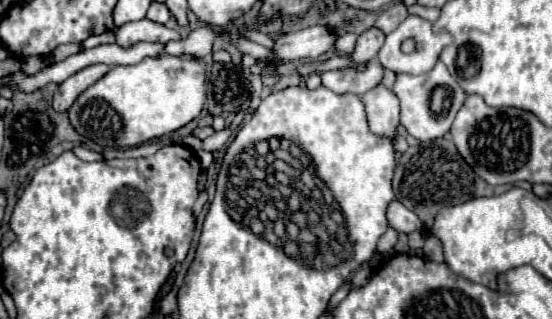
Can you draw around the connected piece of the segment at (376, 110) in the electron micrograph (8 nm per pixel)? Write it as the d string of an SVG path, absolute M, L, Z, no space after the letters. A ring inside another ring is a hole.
M376 86L374 90L362 96L366 102L366 114L370 122L370 130L378 136L392 138L396 126L400 122L400 102L396 94L386 86Z

